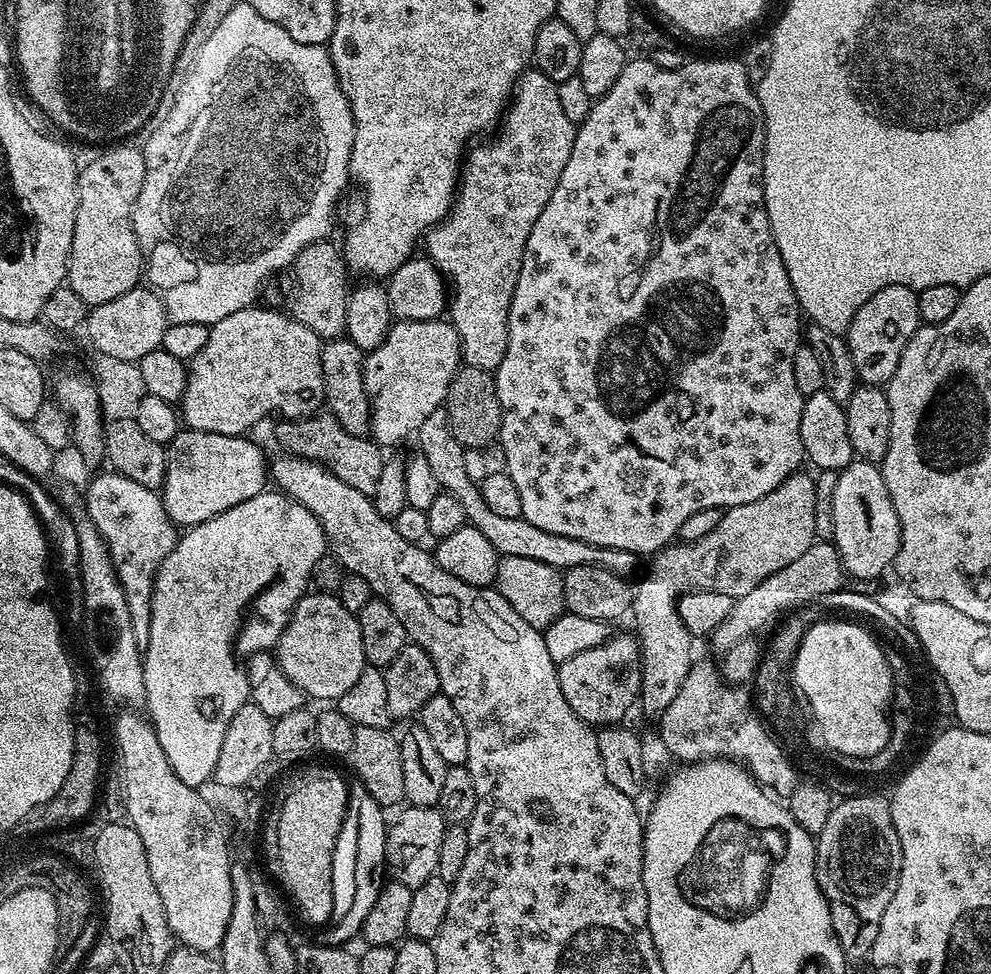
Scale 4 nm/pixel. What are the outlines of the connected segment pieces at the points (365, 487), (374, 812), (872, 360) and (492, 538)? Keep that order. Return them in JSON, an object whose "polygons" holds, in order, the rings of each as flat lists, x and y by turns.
{"polygons":[[[313,414,299,418,284,418,276,428,276,440,283,451,303,460,313,460,332,471,346,486,354,486,362,494,372,496,378,490,378,477,386,459,385,449,368,436,350,434,331,414]],[[369,792,364,793,364,800,360,800,359,806,359,829,355,865,355,893,351,903,350,911,343,918,335,921,331,926,323,927,316,936,316,942,324,946,343,947,347,945,355,935,363,931,366,915,373,909,378,900,378,894,384,888,387,879,386,838,388,837,388,818,385,818,383,805,374,801]],[[895,284,878,290,848,323,846,343,857,377,868,386,887,385,896,372,900,355,921,324,917,289]],[[441,406,438,410,434,410,434,414,430,414,430,418,426,418,426,422,422,422,420,429,414,433,414,440,420,443,419,455,424,456,426,462,430,462,432,473,438,477,441,489,458,498,462,510,466,510,468,524,477,528,502,558,509,556,545,560,547,564,561,570,574,566,598,566,611,568,613,572,625,578,631,577,630,574,635,570,638,560,635,552,599,548,593,544,578,542,578,538,566,538,566,534,550,534,550,530,542,530,539,526,534,526,534,522,526,522,523,516,505,518,502,514,490,510,490,506,486,506,486,498,482,498,479,483,475,479,472,481,472,476,468,473,468,460,464,457,466,449,452,432,447,407]]]}

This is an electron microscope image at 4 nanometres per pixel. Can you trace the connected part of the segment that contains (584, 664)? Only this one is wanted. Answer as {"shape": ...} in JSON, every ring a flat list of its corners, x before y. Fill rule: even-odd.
{"shape":[[613,635,602,646,594,646,594,650,582,650,582,654,574,654,574,658,566,658,566,662,558,665,558,686,562,686,562,698,570,702,570,710,578,714,587,724,593,726,616,726,640,699,640,642,635,635]]}

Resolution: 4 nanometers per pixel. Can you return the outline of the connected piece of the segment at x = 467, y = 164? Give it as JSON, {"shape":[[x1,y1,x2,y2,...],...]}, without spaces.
{"shape":[[525,72,498,125,497,136,485,144,473,143,467,149,450,215,426,233,427,259,434,261,450,281,450,322,460,335,462,360,467,367,494,370,506,354,510,302,514,298,526,238,530,238,538,214,546,210,546,202,550,202,550,194,554,194,566,162,570,162,576,129,577,125,562,114,555,82,541,72]]}

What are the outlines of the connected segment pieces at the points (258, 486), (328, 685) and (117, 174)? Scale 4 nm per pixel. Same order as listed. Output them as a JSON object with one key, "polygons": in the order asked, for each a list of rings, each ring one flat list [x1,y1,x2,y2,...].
{"polygons":[[[182,430,167,445,168,465,162,489,166,514,181,529,206,522,262,491,270,480,270,460,247,435,227,436]],[[319,590,305,592,280,635,274,655,280,671,304,691,305,697,328,700,324,702,339,701,366,666,357,613,346,610,339,595]],[[112,146,109,152,104,152,101,156,96,156,93,158,92,161,89,162,88,165,81,167,78,172,78,198,80,201,78,202,78,214,74,218,74,238,72,239,72,245,70,246,70,254,68,255,68,274,66,277,66,284,67,287,72,288,74,290,74,294,78,294,78,298,82,298,82,302,89,306,95,306,97,304,101,304,102,302,111,302,114,298,122,298,122,294,126,294,130,291,130,289,137,287,141,283,142,280,142,273,145,271,146,268,146,261,144,258,144,251,140,249,140,243,138,242,138,238,134,234,134,230,132,229,132,211,134,210,134,202,138,202,138,194,142,190,142,182,144,181,144,175,146,174,146,166,144,165,144,154,141,149,135,146,129,146,129,148,114,148,118,146]]]}

